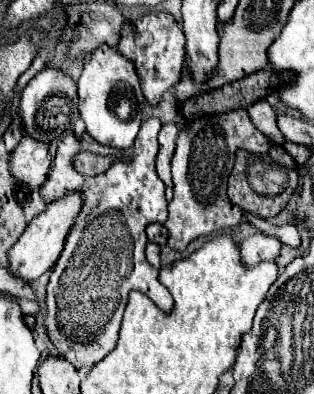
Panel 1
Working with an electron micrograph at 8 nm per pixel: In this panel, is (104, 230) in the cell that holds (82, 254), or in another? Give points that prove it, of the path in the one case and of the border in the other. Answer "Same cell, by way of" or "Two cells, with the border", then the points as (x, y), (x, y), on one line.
Same cell, by way of (89, 242)

